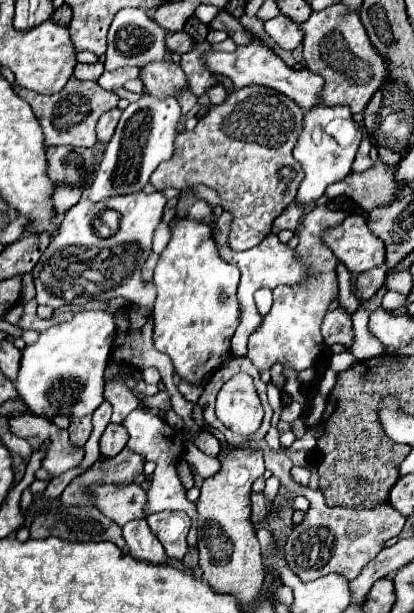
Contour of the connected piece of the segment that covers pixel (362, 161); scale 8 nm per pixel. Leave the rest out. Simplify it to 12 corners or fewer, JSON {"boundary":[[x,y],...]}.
{"boundary":[[363,138],[352,170],[362,172],[376,162],[370,158],[369,138]]}

